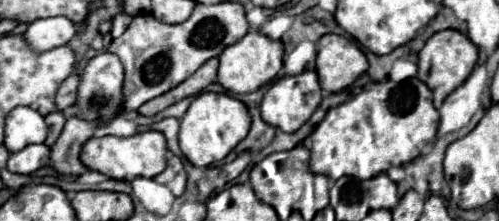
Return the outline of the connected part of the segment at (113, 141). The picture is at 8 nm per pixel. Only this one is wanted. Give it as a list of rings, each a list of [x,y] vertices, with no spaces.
[[[143,131],[133,137],[91,137],[83,149],[81,149],[81,163],[91,169],[99,171],[111,179],[119,181],[133,181],[135,177],[155,177],[159,175],[167,165],[165,165],[165,155],[167,155],[167,145],[165,137],[159,131]]]

